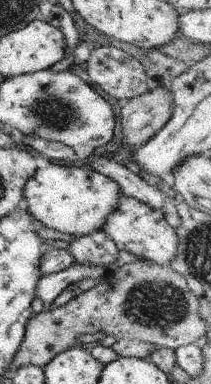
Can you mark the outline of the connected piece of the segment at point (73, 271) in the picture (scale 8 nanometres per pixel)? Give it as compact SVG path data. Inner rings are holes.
M116 260L109 263L107 267L72 263L66 269L41 277L37 281L35 295L43 300L44 309L48 309L52 300L71 283L76 283L80 279L100 279L106 271L117 267Z

